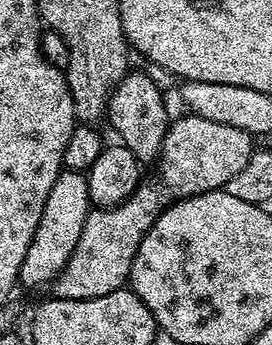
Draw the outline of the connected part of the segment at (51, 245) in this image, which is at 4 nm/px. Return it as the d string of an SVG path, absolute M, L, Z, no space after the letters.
M66 169L60 171L57 181L53 181L53 189L49 189L41 221L37 221L33 241L29 241L29 253L25 253L25 261L19 270L19 283L22 286L43 287L46 283L47 286L54 284L55 278L65 269L73 249L77 247L77 241L81 241L81 229L85 229L87 212L92 207L86 174Z

